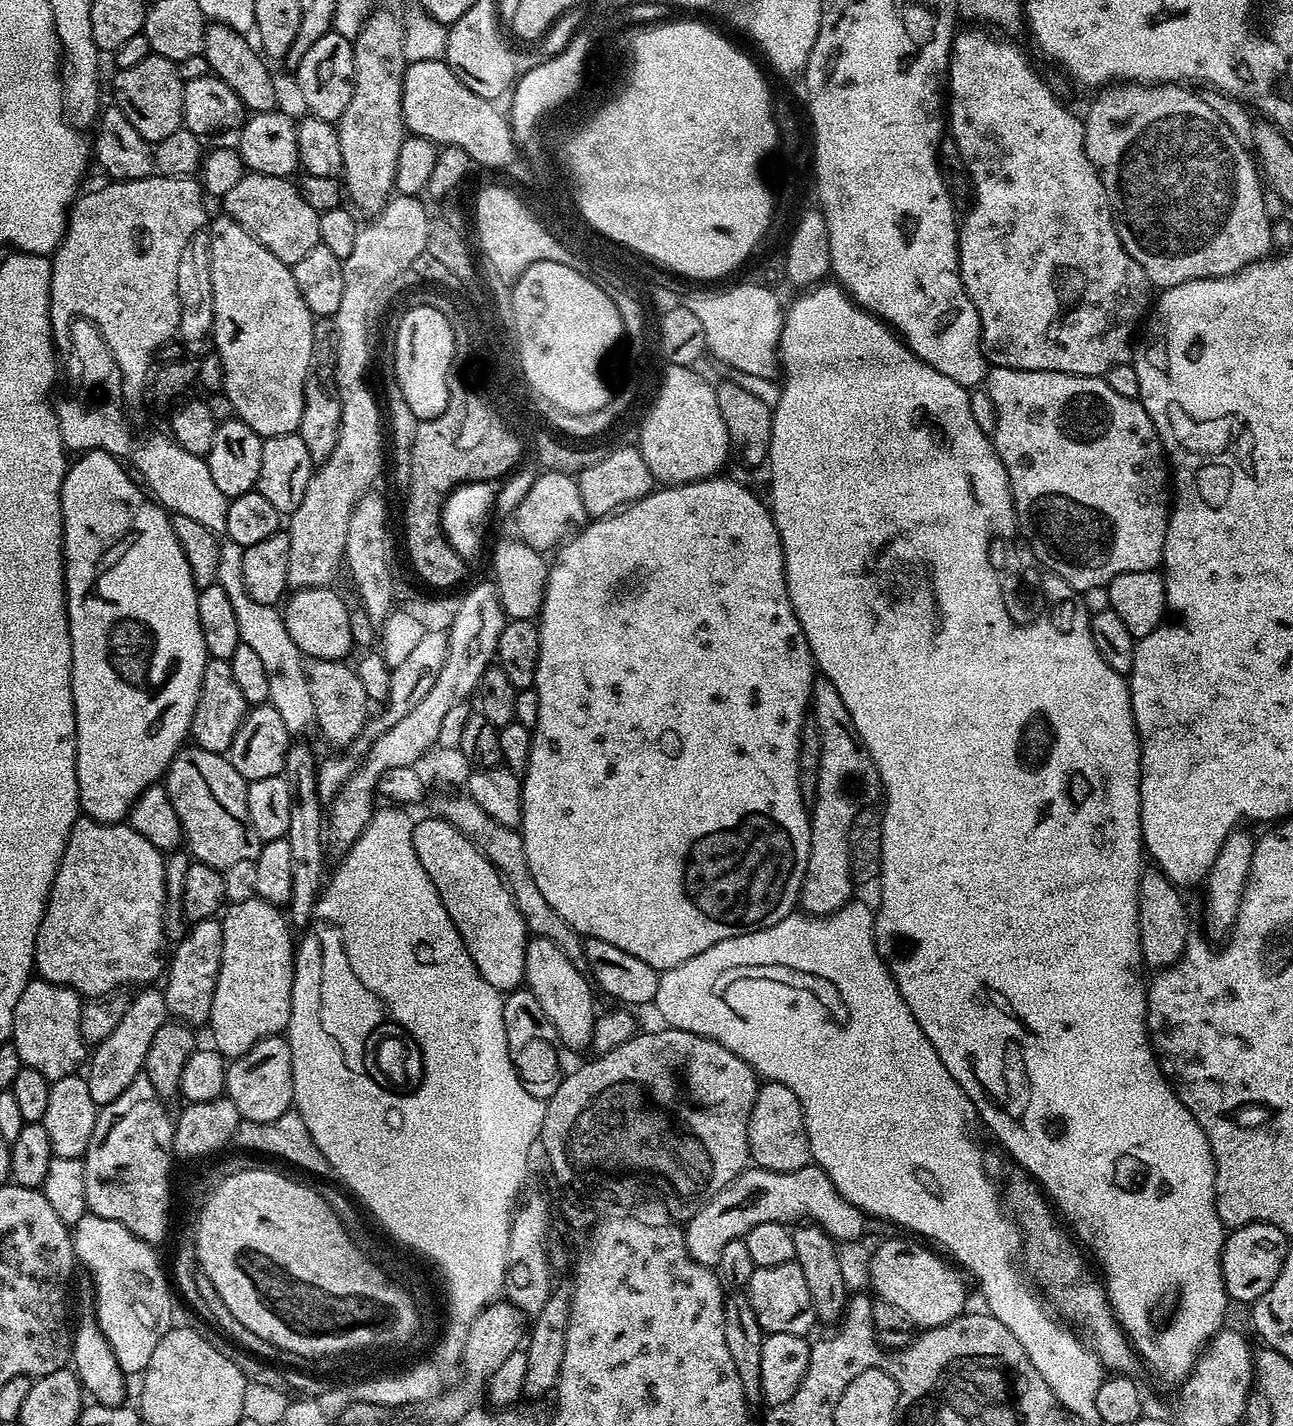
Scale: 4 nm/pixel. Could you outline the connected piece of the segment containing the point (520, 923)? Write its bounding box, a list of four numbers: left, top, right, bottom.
[412,818,530,994]

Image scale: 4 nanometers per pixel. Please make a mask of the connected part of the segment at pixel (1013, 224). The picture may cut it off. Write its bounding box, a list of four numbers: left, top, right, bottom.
[946,26,1150,377]

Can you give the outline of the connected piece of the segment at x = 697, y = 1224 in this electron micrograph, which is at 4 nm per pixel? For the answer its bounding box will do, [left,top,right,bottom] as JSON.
[683,1162,870,1269]

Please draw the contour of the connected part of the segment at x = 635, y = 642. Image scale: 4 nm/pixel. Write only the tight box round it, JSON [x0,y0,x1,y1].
[520,474,818,970]

